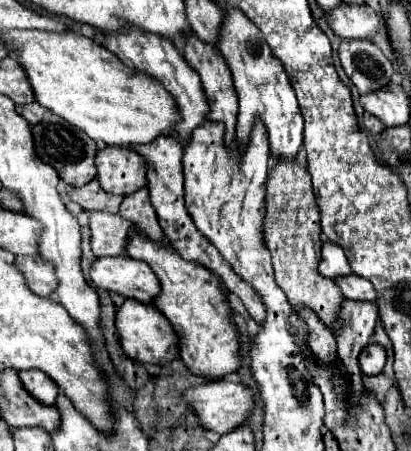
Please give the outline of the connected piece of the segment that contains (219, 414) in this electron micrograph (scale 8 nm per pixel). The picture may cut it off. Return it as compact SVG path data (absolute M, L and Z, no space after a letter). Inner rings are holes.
M209 382L197 388L189 388L183 394L183 400L197 412L201 426L219 434L227 434L229 430L235 430L237 426L245 424L245 420L251 416L253 406L255 406L255 396L253 390L245 384L233 384L233 382Z

